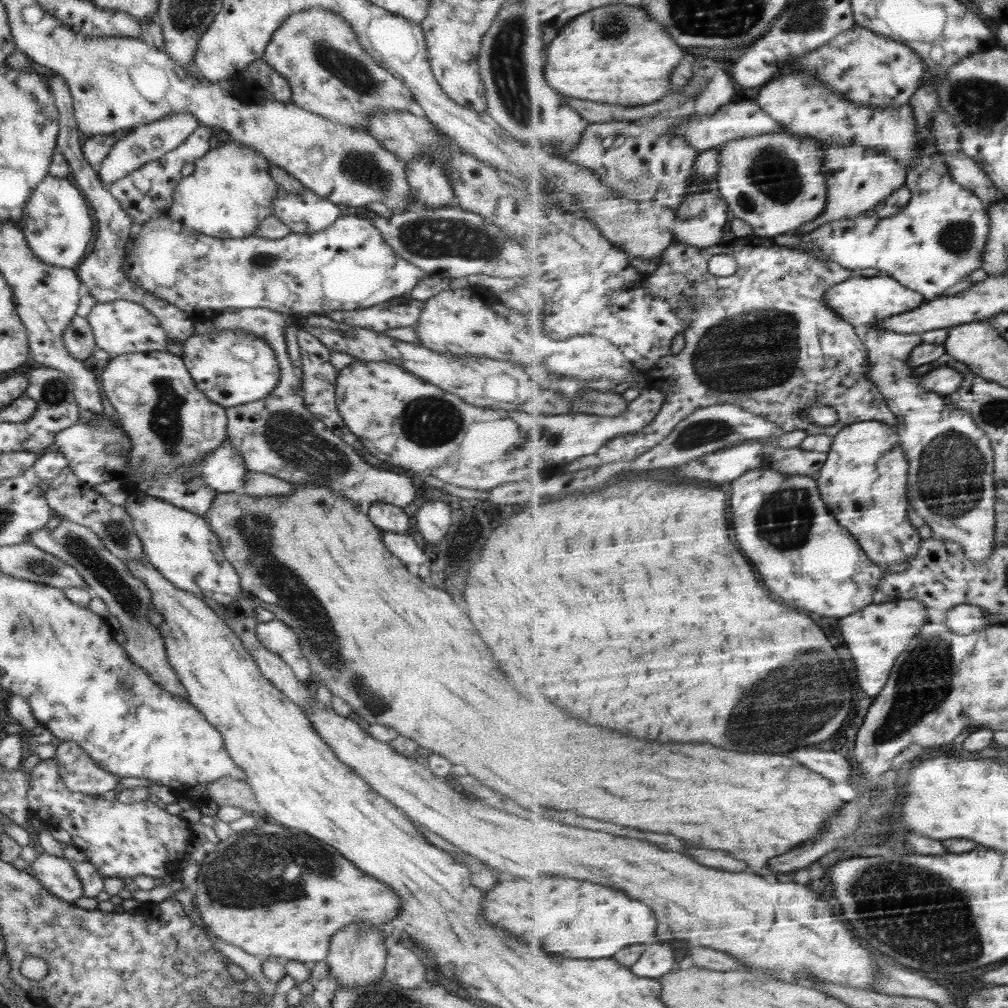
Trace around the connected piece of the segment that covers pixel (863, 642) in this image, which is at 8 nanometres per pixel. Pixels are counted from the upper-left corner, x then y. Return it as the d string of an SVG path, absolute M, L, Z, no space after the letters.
M907 600L908 602L874 603L860 610L858 614L842 620L846 648L852 648L852 652L848 654L854 658L856 668L860 672L860 685L868 697L877 698L883 692L900 656L930 621L929 608L924 602Z

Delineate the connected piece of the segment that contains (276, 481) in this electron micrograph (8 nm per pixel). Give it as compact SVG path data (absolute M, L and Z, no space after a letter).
M248 470L246 472L246 484L238 489L238 493L248 494L252 496L276 496L276 498L284 498L288 494L294 492L294 486L287 483L276 476L254 472Z

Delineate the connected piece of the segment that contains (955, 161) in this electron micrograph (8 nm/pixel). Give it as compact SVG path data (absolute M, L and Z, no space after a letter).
M966 153L944 154L944 162L950 166L956 182L975 191L988 205L1002 198L1002 191L976 159Z

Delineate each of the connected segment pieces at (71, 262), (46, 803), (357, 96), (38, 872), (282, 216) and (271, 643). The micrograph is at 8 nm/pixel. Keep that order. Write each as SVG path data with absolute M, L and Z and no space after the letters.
M46 175L22 208L22 230L32 253L48 264L75 269L92 238L91 211L85 196L67 178Z
M54 757L41 760L29 777L27 799L31 820L37 825L66 830L72 837L73 846L86 854L87 860L96 866L97 872L103 877L123 879L140 875L160 882L172 870L171 866L186 861L186 845L194 839L192 824L188 820L168 813L166 809L158 807L148 799L142 802L122 803L118 799L110 801L97 795L72 792L64 785L58 773L58 761Z
M308 7L308 10L294 13L282 21L280 28L272 34L262 59L282 77L288 79L293 92L291 102L296 106L354 128L368 128L366 121L374 113L374 109L406 111L409 110L410 102L414 100L404 82L400 82L400 79L384 70L384 67L374 62L363 50L355 32L344 17L320 7Z
M38 854L32 862L32 875L57 898L74 904L83 896L83 887L70 860L63 856Z
M307 189L298 195L279 190L272 204L272 215L288 225L292 232L316 233L329 227L342 213L337 204Z
M276 618L269 622L258 622L256 635L264 647L282 658L298 680L310 682L312 667L302 654L298 635L288 625Z

